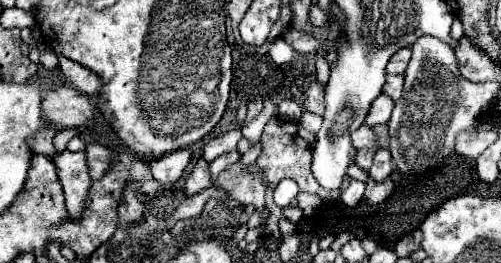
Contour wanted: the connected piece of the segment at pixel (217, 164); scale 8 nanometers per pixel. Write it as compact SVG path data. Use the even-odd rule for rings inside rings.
M232 151L232 153L226 153L216 158L209 164L209 170L211 173L212 181L216 180L216 177L222 172L224 169L227 169L230 165L238 162L240 159L240 153L238 151Z

